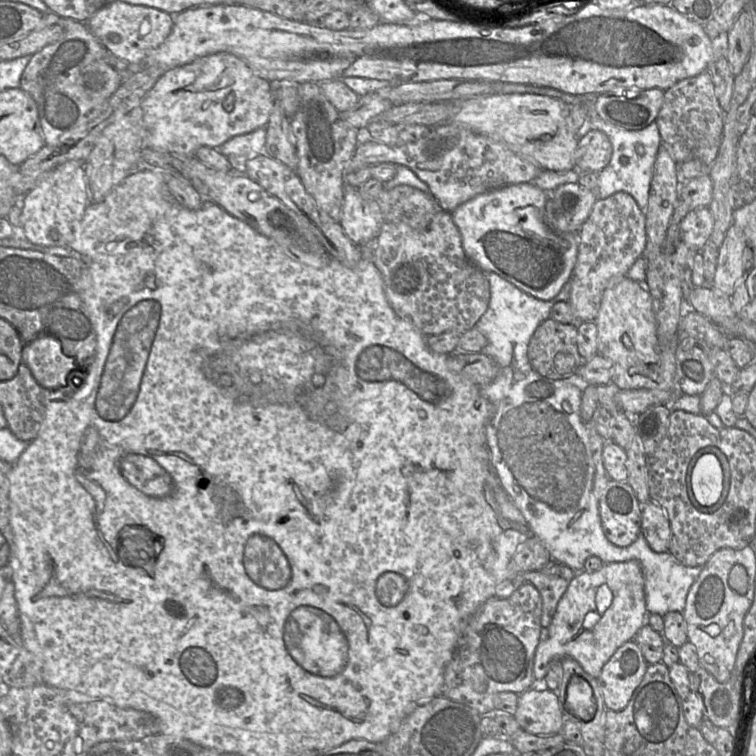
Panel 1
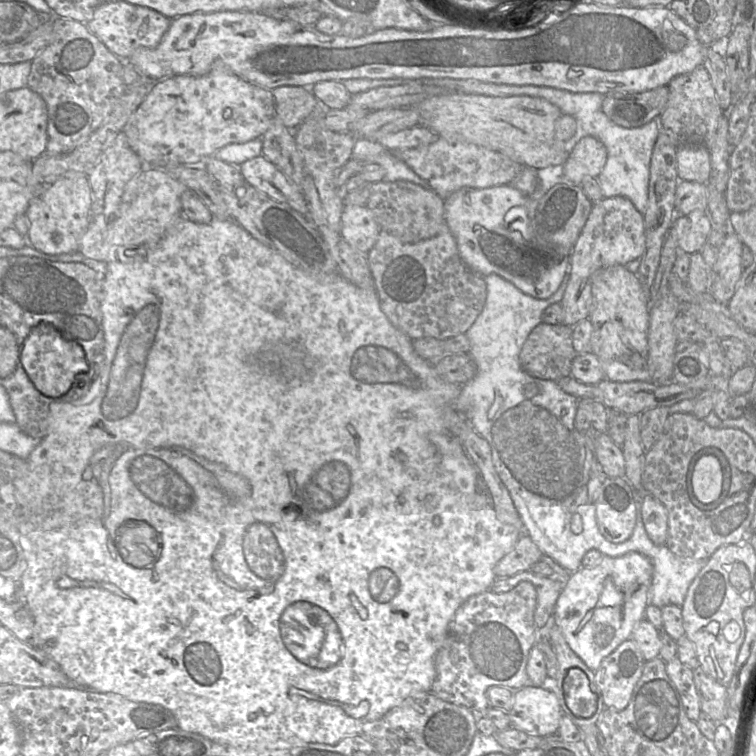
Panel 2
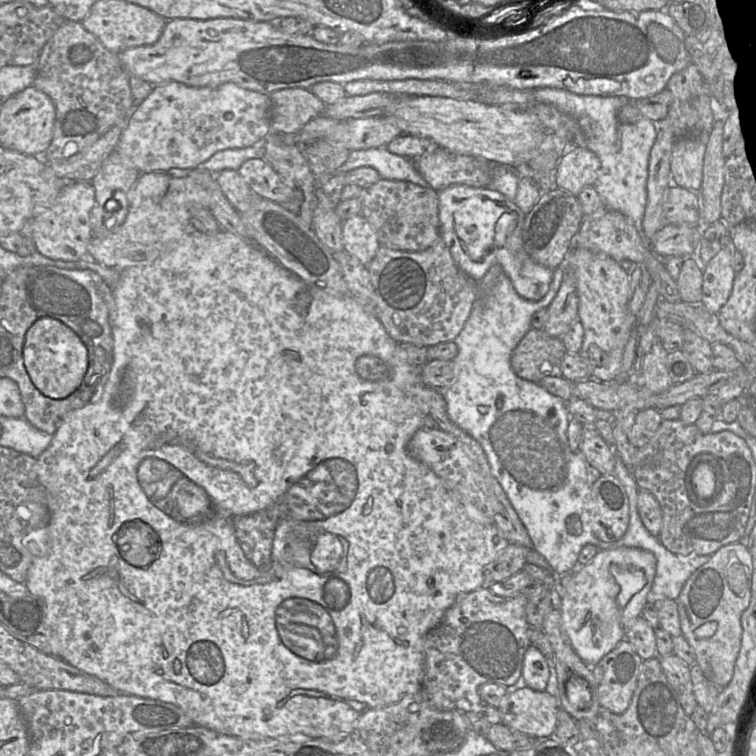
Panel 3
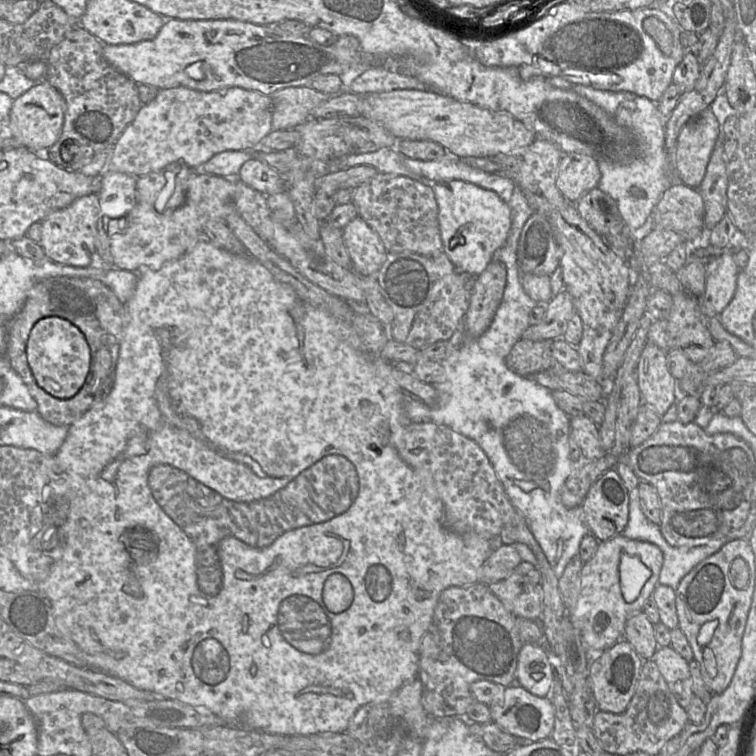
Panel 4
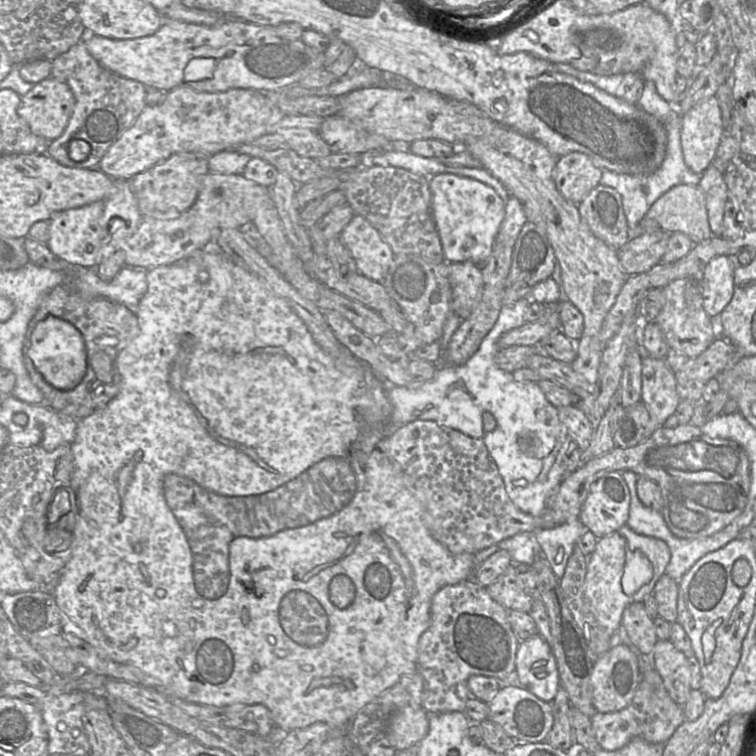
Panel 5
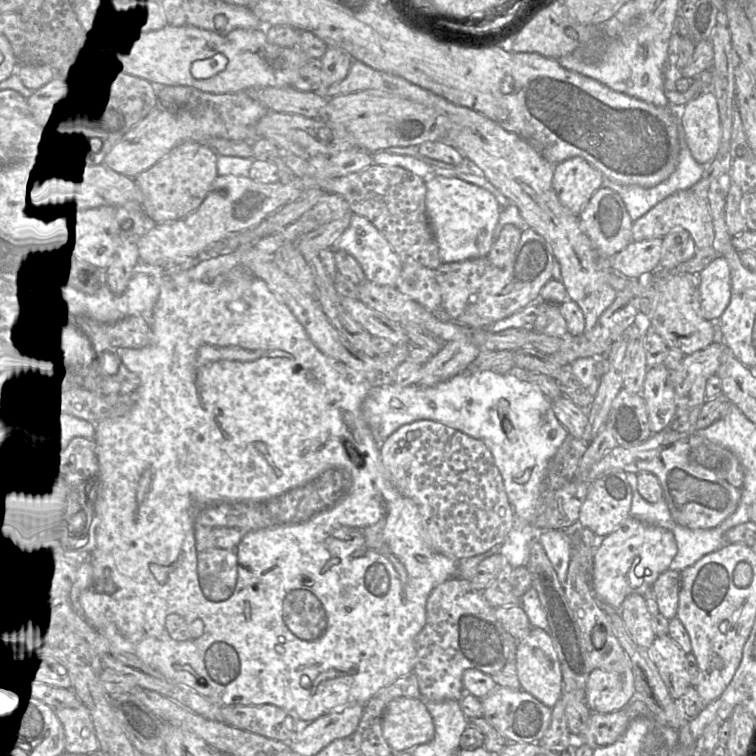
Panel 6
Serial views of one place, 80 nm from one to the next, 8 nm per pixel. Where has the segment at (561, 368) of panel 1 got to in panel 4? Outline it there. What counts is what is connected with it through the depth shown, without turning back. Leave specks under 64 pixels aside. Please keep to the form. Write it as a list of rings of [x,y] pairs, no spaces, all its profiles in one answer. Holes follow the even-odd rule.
[[[521,338],[506,356],[506,365],[519,376],[548,371],[556,361],[552,354],[552,341],[532,341]]]

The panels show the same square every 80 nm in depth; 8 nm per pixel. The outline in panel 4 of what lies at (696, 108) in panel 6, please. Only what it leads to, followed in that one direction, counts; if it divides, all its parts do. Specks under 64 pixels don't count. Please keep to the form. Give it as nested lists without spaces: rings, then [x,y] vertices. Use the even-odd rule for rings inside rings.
[[[710,107],[682,127],[673,151],[673,171],[681,183],[699,188],[719,131],[719,122]]]

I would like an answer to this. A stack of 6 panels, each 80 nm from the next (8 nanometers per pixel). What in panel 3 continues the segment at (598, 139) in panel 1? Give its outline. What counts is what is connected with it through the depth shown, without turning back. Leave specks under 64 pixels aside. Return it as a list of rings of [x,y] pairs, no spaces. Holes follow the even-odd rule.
[[[578,146],[568,150],[559,162],[555,186],[578,196],[585,187],[594,185],[600,168],[598,156],[585,146]]]

